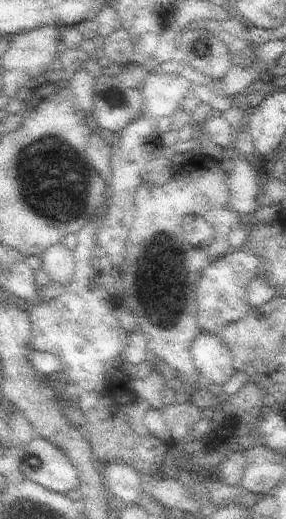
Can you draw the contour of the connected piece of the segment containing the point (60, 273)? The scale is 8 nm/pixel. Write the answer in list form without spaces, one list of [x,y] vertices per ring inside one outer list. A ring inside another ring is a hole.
[[[62,243],[52,245],[44,253],[42,269],[50,275],[50,279],[58,285],[68,285],[74,275],[74,251],[70,247],[64,247]]]

